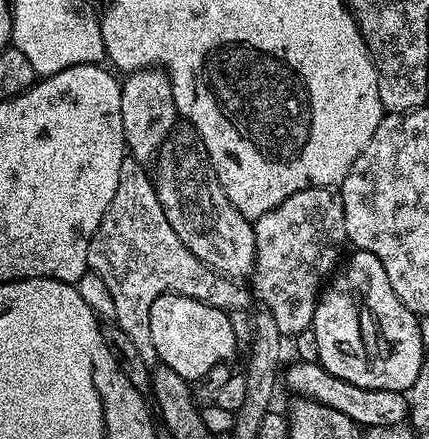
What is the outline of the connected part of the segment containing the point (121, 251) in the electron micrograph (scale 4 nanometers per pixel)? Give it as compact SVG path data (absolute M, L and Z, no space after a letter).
M133 158L123 160L120 166L120 182L112 197L112 206L104 210L104 218L88 246L88 262L89 271L104 278L104 286L108 286L112 294L112 303L116 305L113 323L132 338L140 358L151 368L159 363L156 346L152 343L150 316L156 298L169 292L197 293L202 280L206 287L206 303L229 310L243 307L246 302L246 294L240 290L239 283L202 264L200 258L193 256L188 246L176 238L176 230L168 226L168 218L164 218L164 210L154 193L154 182L147 165Z

